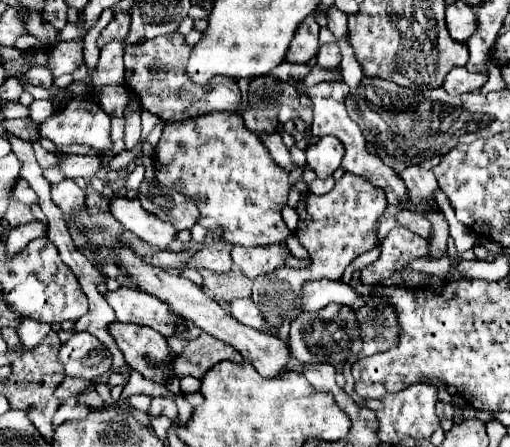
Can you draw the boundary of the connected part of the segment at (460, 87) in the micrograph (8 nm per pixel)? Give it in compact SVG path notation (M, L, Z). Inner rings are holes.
M454 67L444 79L444 89L450 95L462 95L468 91L478 91L488 81L486 73L470 73L466 67Z

